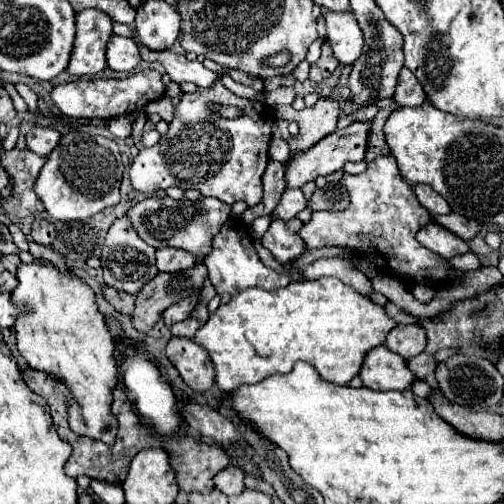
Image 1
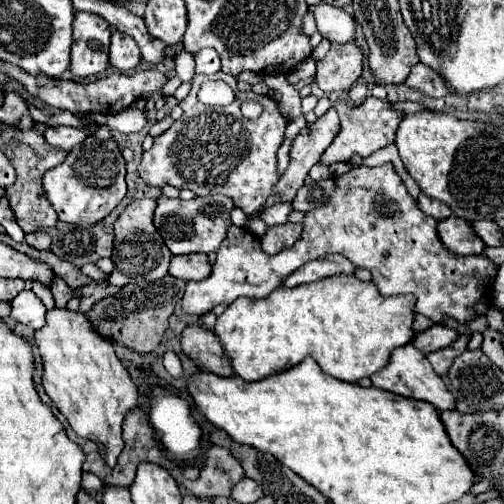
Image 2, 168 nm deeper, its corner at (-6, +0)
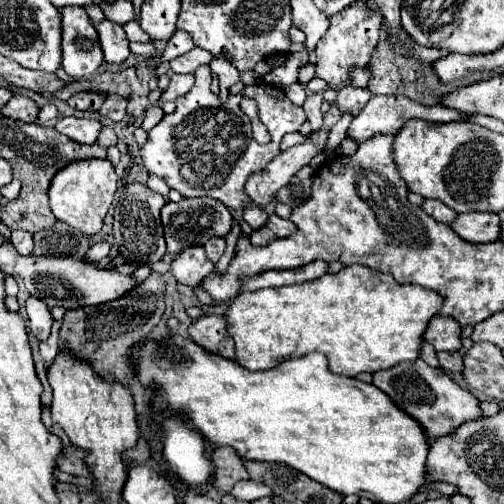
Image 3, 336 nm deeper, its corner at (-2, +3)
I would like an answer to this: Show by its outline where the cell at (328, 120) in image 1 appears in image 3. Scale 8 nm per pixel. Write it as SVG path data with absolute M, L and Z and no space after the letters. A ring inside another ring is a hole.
M320 128L310 136L306 136L306 142L280 152L272 160L272 164L268 164L264 170L248 178L246 194L260 206L272 202L276 192L282 186L286 186L302 166L306 166L316 154L322 152L326 140L328 140L328 128Z

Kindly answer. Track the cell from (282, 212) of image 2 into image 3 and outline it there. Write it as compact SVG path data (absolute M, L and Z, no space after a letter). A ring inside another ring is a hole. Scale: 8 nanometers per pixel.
M248 206L248 208L246 208L246 214L244 214L244 220L246 220L254 230L258 230L260 226L266 224L268 212L266 212L264 208L260 208L260 206Z

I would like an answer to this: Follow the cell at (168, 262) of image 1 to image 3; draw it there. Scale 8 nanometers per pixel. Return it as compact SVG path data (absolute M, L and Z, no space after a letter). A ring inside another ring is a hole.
M202 246L180 252L170 264L170 272L174 274L174 278L180 284L186 284L192 288L196 288L212 270L214 270L214 264L206 258L206 252Z

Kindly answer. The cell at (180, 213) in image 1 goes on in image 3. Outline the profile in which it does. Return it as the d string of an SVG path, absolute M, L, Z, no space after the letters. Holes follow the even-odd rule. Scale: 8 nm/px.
M182 198L180 202L166 202L160 212L160 220L170 254L178 254L192 246L204 246L212 236L226 236L232 226L230 210L214 198Z

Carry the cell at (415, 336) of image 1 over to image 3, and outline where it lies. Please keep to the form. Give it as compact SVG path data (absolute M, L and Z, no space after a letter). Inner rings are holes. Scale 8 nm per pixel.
M434 316L424 332L424 340L430 342L436 350L460 350L460 330L458 322L448 316Z

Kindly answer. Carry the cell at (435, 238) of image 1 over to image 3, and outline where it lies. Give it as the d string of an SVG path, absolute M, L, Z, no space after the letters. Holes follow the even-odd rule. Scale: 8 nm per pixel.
M468 212L458 214L454 222L450 222L452 230L472 244L496 242L500 236L500 218L492 212Z

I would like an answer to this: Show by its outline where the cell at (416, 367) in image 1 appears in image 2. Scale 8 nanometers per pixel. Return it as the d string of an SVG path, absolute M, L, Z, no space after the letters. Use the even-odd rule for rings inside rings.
M462 333L462 335L460 335L460 339L458 339L458 341L454 341L452 345L448 345L448 347L444 347L444 349L440 349L440 351L428 353L426 357L428 357L428 361L432 363L434 371L436 371L438 375L448 373L448 369L450 369L450 367L452 367L452 363L454 363L454 359L456 359L460 353L464 353L464 351L466 351L468 341L470 341L470 337Z

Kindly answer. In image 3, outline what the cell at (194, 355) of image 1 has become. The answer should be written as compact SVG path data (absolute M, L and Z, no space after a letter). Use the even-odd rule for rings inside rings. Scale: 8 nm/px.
M202 316L200 320L190 324L188 332L190 338L204 350L234 360L234 342L232 338L228 338L224 316Z

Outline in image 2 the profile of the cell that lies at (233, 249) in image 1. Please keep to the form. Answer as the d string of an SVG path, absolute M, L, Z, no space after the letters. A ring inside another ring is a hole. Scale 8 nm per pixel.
M392 163L350 169L334 177L334 183L336 189L330 201L304 215L304 235L276 255L266 255L256 235L232 225L216 253L212 275L186 285L182 309L204 315L220 303L230 305L238 297L266 297L304 263L338 253L356 267L368 269L382 295L412 293L416 297L416 311L432 319L432 323L442 323L444 317L452 317L464 325L478 317L474 305L482 299L490 301L498 265L486 255L464 257L448 251L438 237L438 221L418 209Z

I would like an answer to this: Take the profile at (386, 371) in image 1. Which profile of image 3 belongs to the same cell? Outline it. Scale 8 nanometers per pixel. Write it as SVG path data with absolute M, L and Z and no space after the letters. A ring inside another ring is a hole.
M416 358L412 362L400 362L388 370L380 370L374 374L374 386L378 386L382 392L386 392L392 402L420 420L420 424L426 428L428 440L440 438L448 434L450 430L458 428L466 420L480 418L478 400L468 390L460 388L456 382L452 382L440 368L428 366L422 358Z

